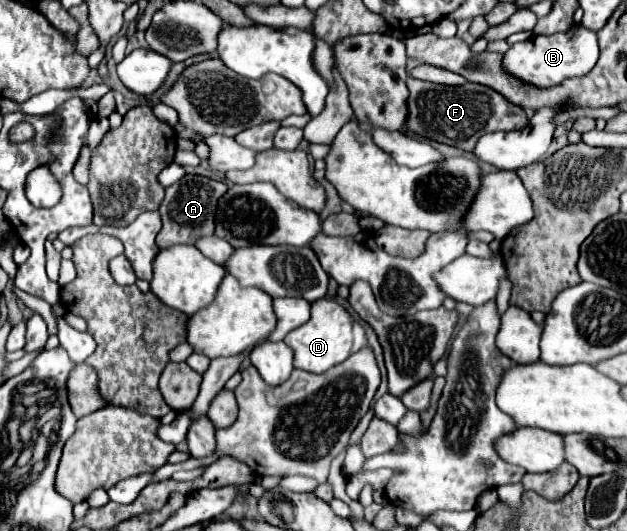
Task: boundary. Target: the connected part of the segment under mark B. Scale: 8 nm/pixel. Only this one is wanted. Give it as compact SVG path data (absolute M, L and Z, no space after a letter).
M575 25L567 33L555 33L549 37L535 35L527 41L511 45L509 51L503 53L501 67L503 67L503 73L507 73L523 83L547 89L547 87L559 85L567 77L581 77L581 75L589 73L593 69L593 65L597 63L597 59L599 59L597 33Z

